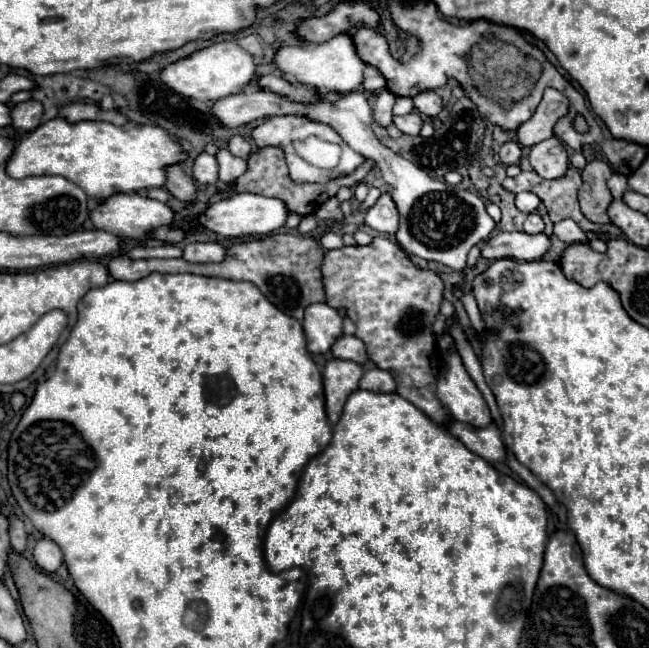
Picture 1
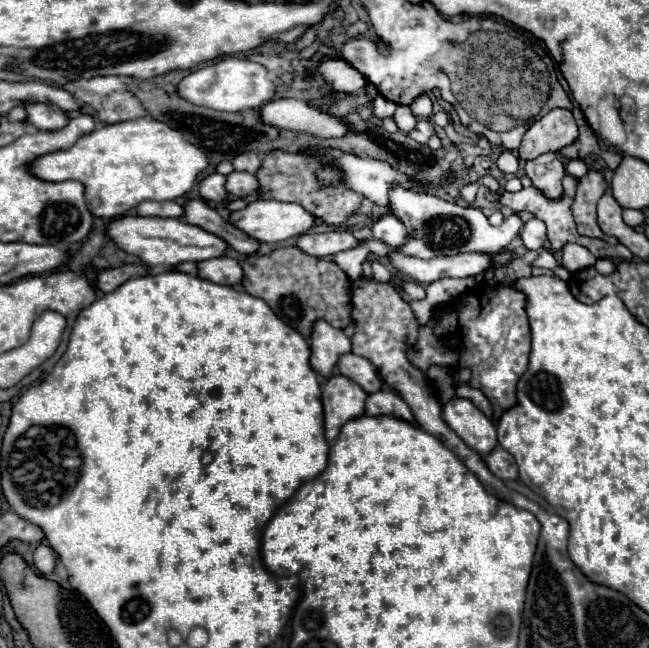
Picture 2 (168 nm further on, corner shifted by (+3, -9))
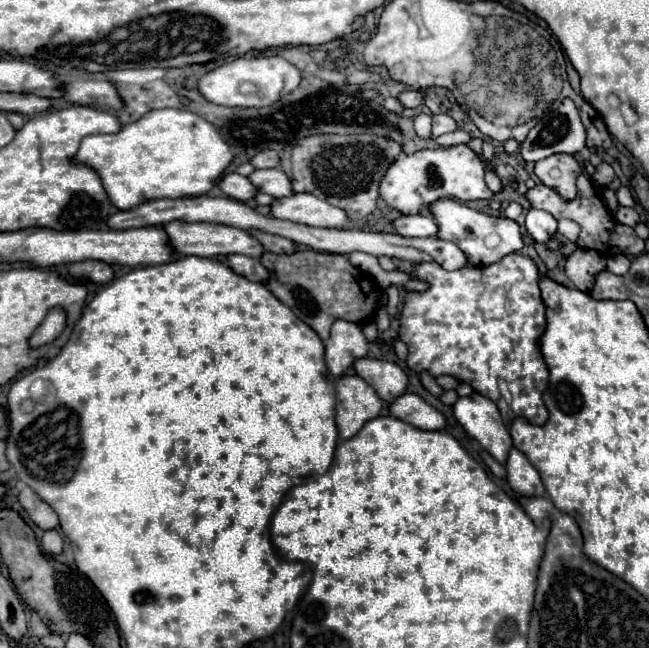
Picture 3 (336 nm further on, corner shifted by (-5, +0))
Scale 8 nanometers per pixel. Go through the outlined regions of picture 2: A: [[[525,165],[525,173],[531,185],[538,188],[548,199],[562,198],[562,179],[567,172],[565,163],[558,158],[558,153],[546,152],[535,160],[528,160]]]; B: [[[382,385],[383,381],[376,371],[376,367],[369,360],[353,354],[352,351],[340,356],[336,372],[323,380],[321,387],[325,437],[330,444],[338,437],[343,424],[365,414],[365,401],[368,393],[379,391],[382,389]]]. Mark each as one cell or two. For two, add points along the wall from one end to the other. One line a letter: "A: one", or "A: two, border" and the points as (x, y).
A: one
B: two, border (336, 372), (355, 381), (367, 393)

